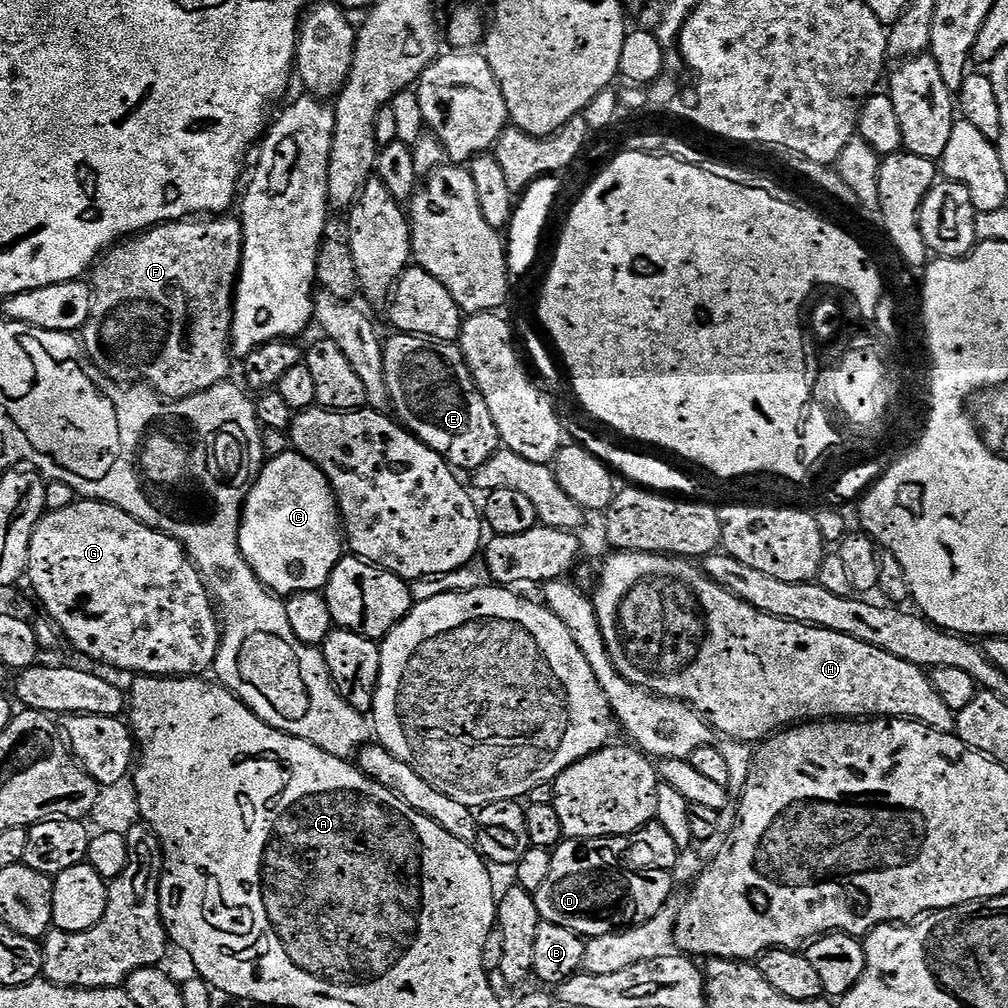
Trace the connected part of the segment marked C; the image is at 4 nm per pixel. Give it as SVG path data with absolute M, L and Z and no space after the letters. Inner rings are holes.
M287 450L281 456L276 456L264 469L259 469L258 475L253 479L242 503L242 511L240 513L240 549L246 558L246 562L254 570L256 577L264 583L265 588L269 592L281 597L289 598L298 595L300 592L317 592L327 585L330 574L334 570L334 566L342 558L340 552L340 544L342 548L342 517L340 509L336 507L336 494L332 491L332 482L326 474L322 474L322 470L316 464L310 463L304 456L295 450Z

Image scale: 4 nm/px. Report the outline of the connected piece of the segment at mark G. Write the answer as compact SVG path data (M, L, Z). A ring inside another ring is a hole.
M87 498L77 499L75 504L66 506L66 510L48 512L42 517L30 542L30 562L26 573L27 583L32 583L40 604L49 621L58 629L59 635L64 636L72 643L76 652L97 660L100 664L109 664L112 668L121 668L124 672L132 672L136 676L158 676L161 678L196 678L204 671L211 669L216 663L216 655L220 649L222 635L222 620L218 615L214 597L206 583L196 562L188 556L188 551L179 544L175 538L167 532L160 532L157 528L151 528L143 524L138 518L126 514L113 504L103 504L101 500Z

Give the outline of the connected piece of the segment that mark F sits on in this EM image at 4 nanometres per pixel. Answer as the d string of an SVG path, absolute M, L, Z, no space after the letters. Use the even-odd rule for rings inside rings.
M220 214L215 218L189 218L170 224L158 224L155 228L139 233L123 242L117 243L95 265L96 277L90 280L94 289L92 316L85 322L82 329L84 348L88 356L112 380L128 380L124 382L143 382L155 392L169 400L181 400L199 392L205 392L210 386L223 384L229 379L228 371L234 363L230 355L232 339L232 302L236 290L236 282L240 275L240 255L244 249L244 225L235 215Z

